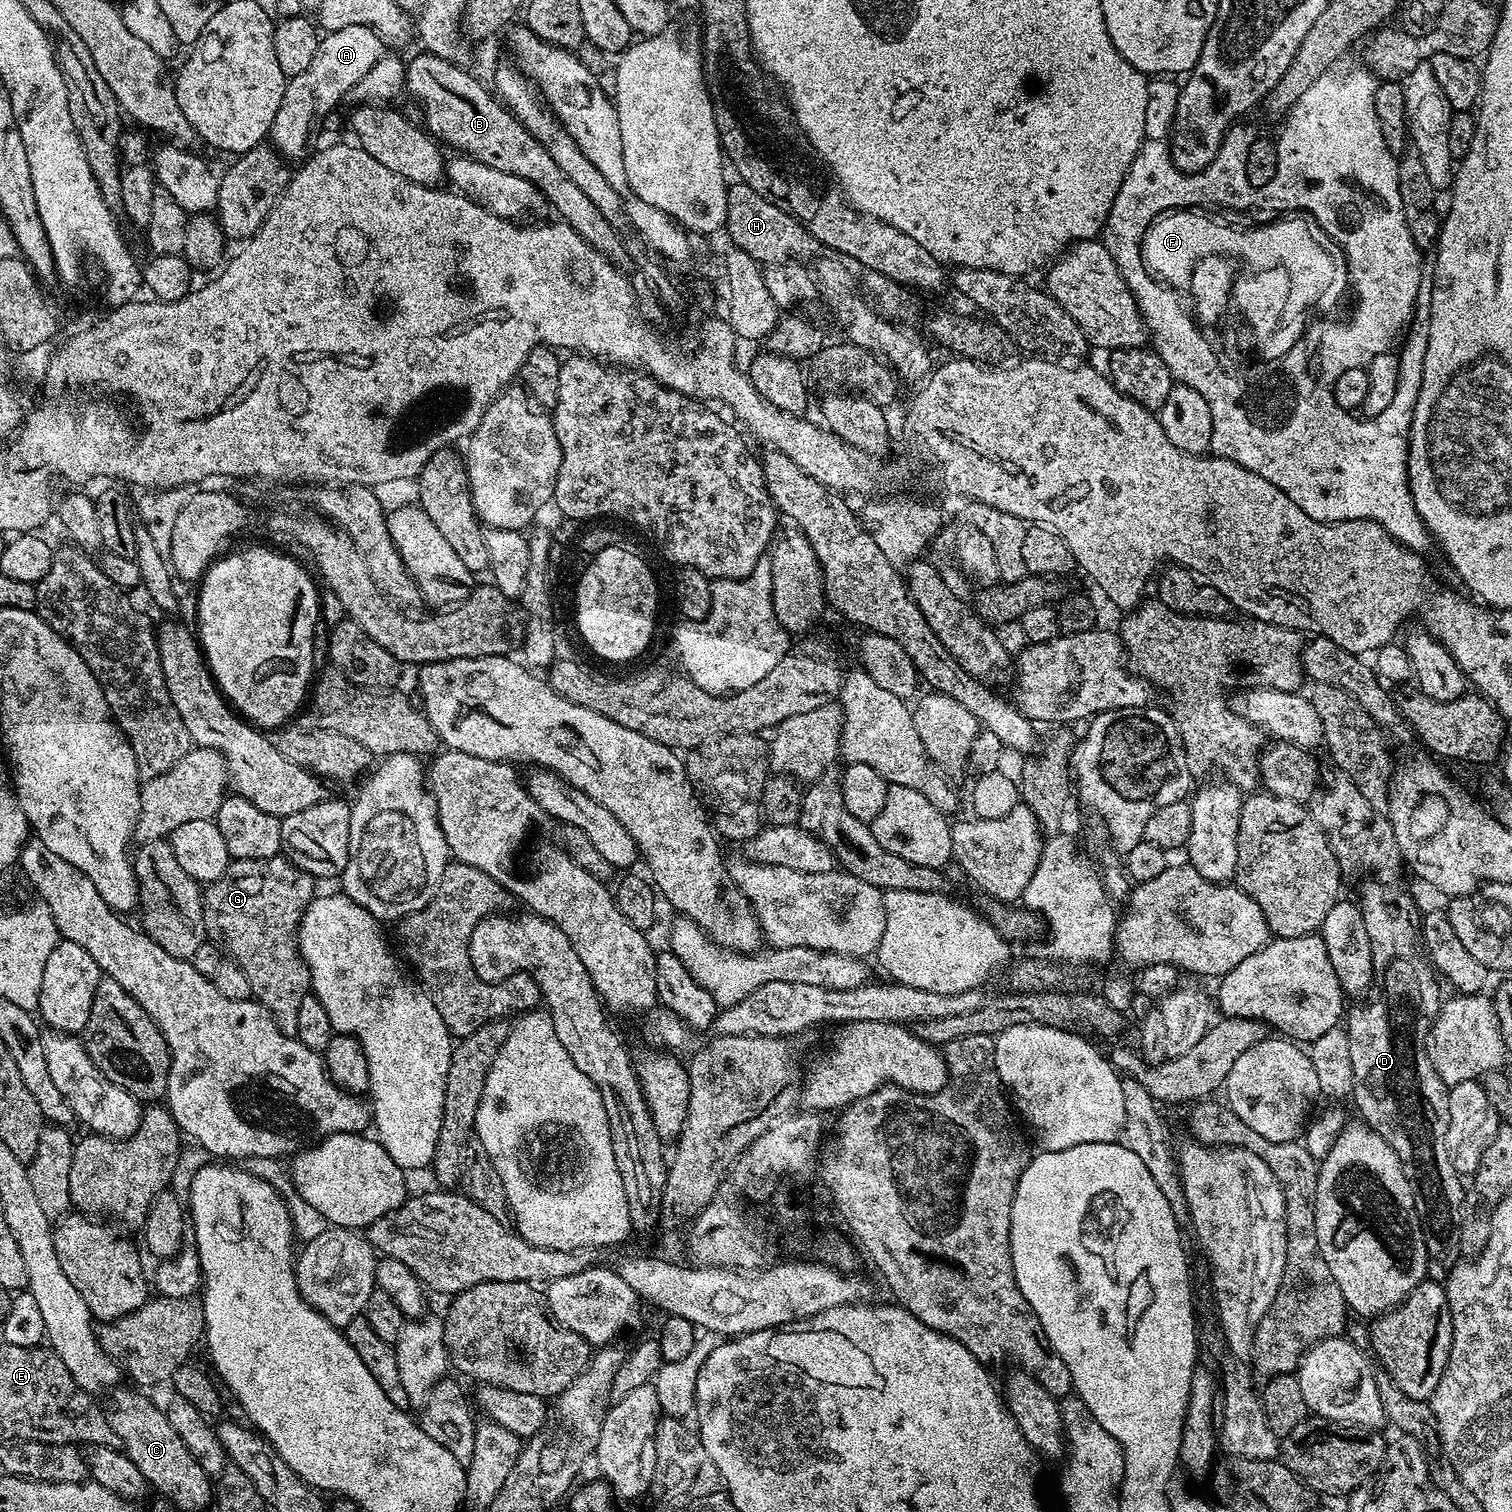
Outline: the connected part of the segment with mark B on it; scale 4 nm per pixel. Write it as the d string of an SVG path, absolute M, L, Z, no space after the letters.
M425 50L421 51L420 54L421 56L414 57L412 61L410 59L407 61L406 92L407 95L412 95L420 103L420 108L424 111L425 121L423 120L423 123L426 125L427 131L437 141L443 142L445 145L448 143L450 147L457 148L455 151L465 157L472 157L486 164L492 164L494 167L501 168L502 171L530 174L540 192L547 199L548 196L552 199L552 204L556 207L557 214L560 215L557 217L563 223L568 224L591 248L597 248L613 264L624 266L624 263L628 260L628 252L624 249L623 242L620 241L621 233L606 220L604 215L600 213L598 206L594 206L594 202L586 196L585 191L580 189L579 186L574 186L574 182L570 182L570 178L560 174L556 169L554 158L550 158L550 154L546 154L544 147L528 133L526 126L522 126L522 122L516 119L511 111L493 95L490 88L490 93L488 93L487 86L482 81L475 80L467 72L469 71L467 67L457 66Z

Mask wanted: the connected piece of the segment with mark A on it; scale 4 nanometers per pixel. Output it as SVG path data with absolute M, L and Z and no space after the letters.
M367 24L344 25L325 33L324 37L319 37L309 65L285 83L284 97L270 129L271 147L285 161L300 162L305 159L309 151L308 139L312 136L312 127L315 124L317 127L322 118L335 109L332 107L339 102L340 95L343 97L349 93L351 87L378 62L382 53L381 47L372 44L374 32Z

